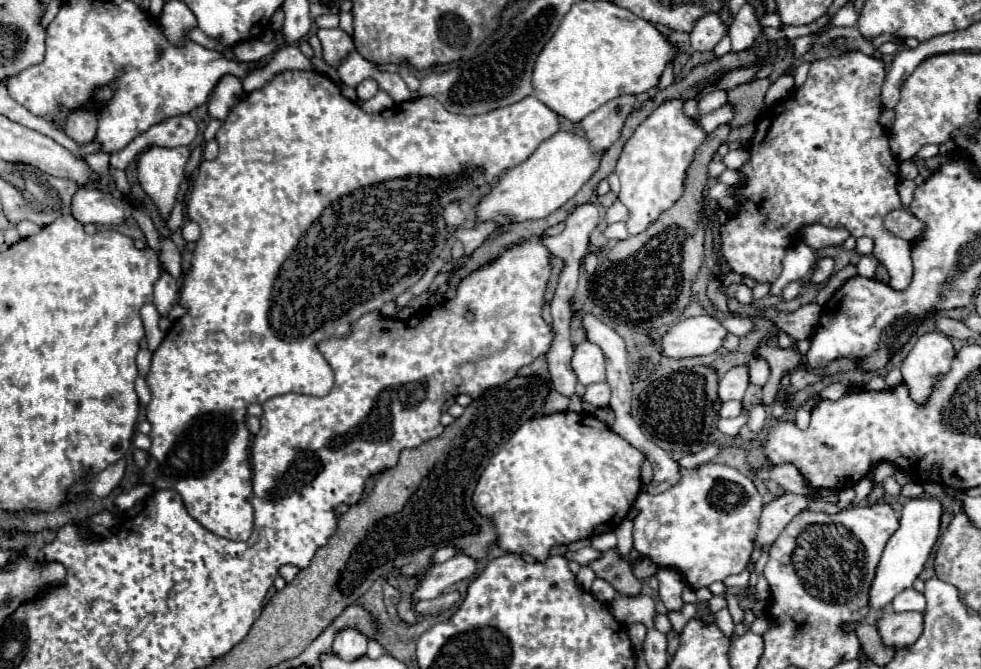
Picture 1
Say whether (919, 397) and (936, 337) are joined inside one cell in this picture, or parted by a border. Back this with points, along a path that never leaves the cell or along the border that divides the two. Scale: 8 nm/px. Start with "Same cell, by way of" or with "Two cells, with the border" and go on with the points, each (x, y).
Same cell, by way of (912, 378)

